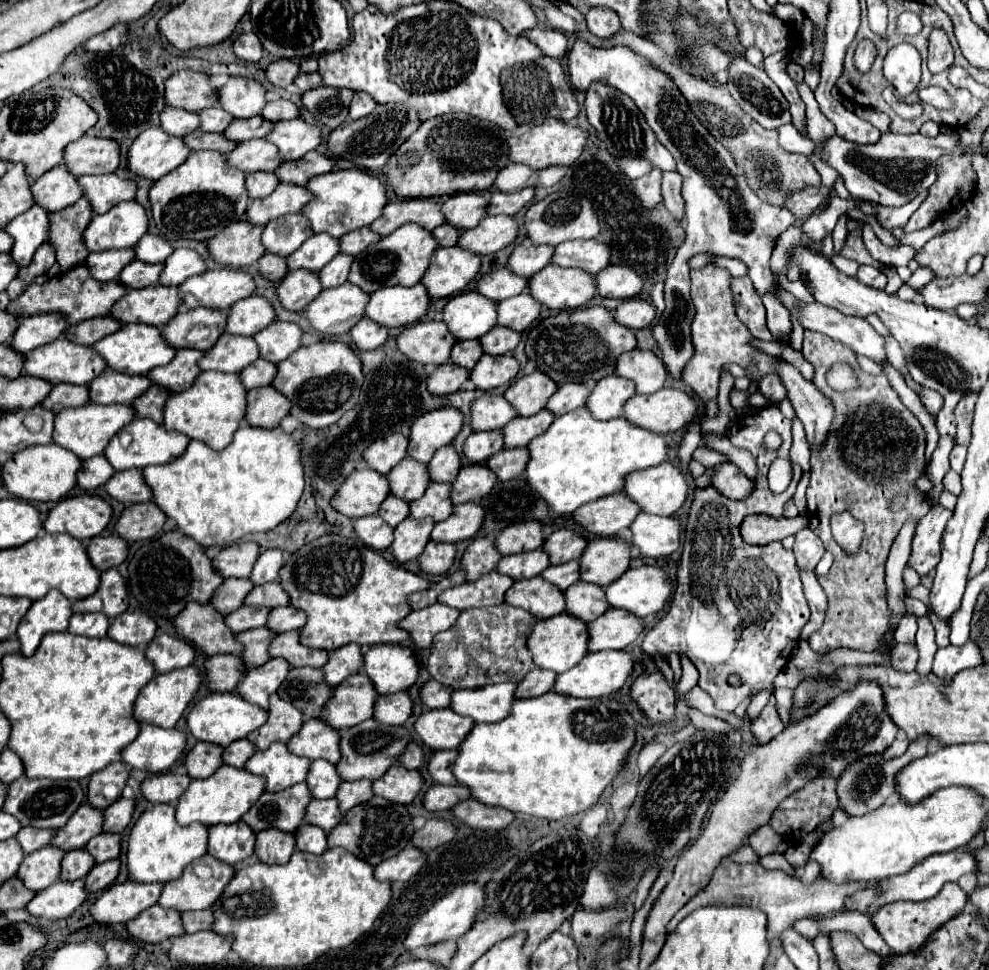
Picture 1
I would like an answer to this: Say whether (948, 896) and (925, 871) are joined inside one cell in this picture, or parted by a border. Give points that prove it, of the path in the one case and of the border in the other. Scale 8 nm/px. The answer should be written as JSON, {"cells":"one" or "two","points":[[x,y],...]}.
{"cells":"two","points":[[871,916],[880,908],[891,903],[899,901],[923,902],[927,899],[932,899],[941,891],[943,885],[957,882]]}

